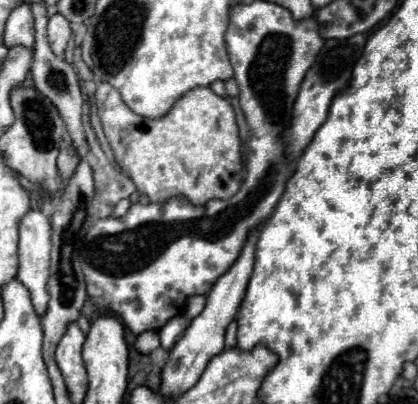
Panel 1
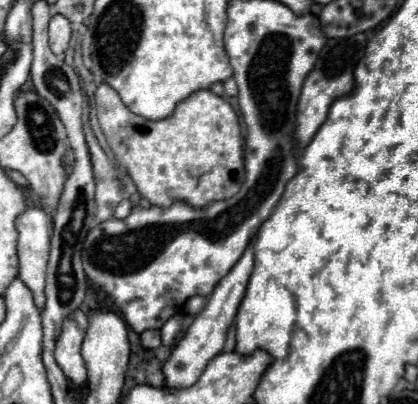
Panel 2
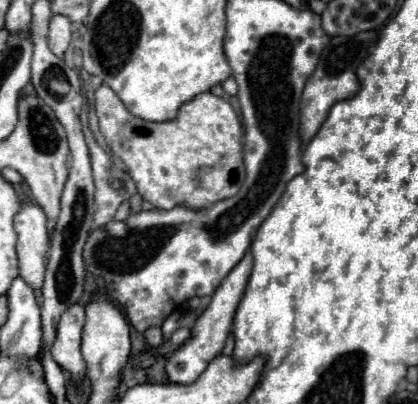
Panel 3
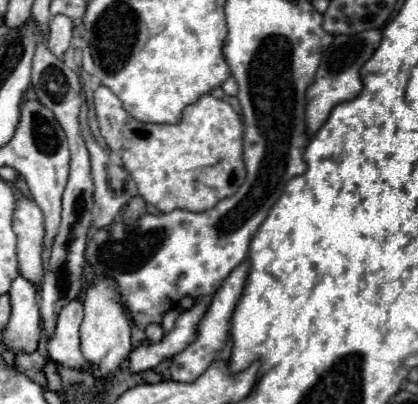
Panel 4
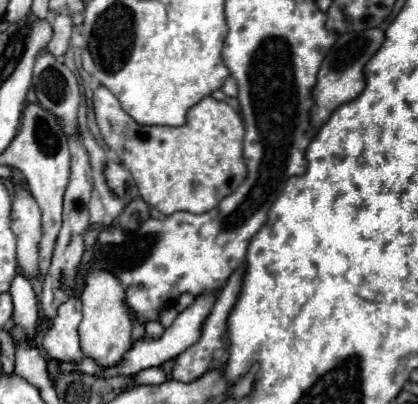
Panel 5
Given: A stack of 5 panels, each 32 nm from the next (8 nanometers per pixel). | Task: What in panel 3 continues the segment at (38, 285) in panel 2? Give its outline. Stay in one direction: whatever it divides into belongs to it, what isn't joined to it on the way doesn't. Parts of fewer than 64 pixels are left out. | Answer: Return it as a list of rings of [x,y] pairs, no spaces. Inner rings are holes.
[[[26,202],[16,214],[14,230],[18,234],[18,260],[20,260],[20,278],[34,290],[38,304],[42,304],[42,284],[48,258],[48,226],[46,214],[40,206]]]

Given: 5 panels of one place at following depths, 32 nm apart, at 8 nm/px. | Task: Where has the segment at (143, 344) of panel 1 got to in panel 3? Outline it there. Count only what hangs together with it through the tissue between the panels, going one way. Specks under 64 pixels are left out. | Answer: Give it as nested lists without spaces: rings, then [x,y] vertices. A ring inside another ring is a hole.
[[[148,328],[148,330],[144,332],[144,340],[146,340],[148,346],[158,348],[158,346],[162,344],[162,330],[160,330],[160,328]]]

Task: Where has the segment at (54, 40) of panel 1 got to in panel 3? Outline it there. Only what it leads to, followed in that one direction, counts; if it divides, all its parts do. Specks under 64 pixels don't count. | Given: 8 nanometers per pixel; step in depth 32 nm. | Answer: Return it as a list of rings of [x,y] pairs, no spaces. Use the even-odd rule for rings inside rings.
[[[52,16],[48,46],[56,56],[64,56],[72,38],[72,22],[66,16]]]

